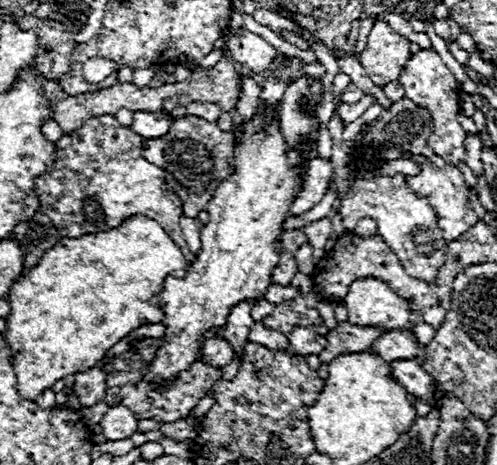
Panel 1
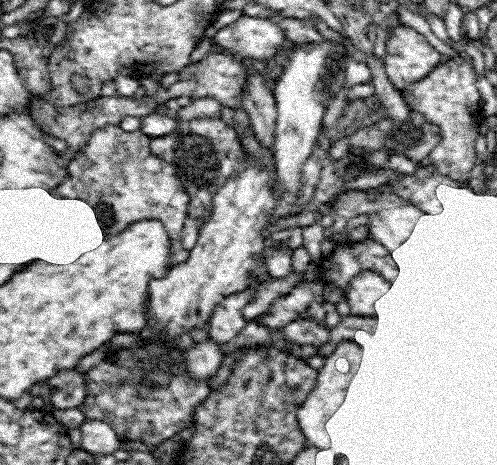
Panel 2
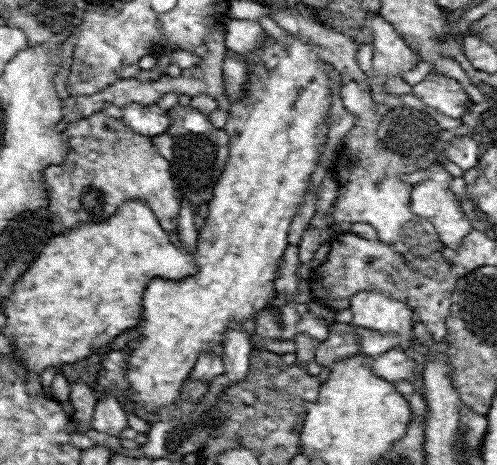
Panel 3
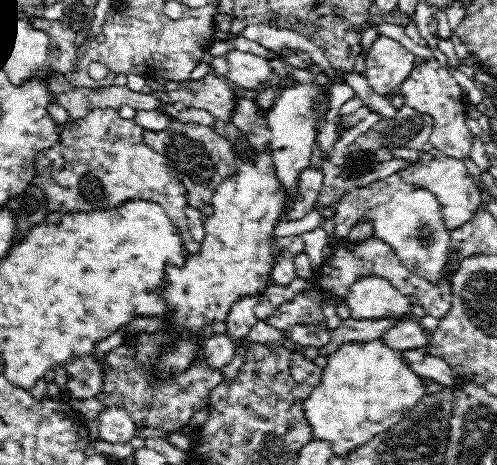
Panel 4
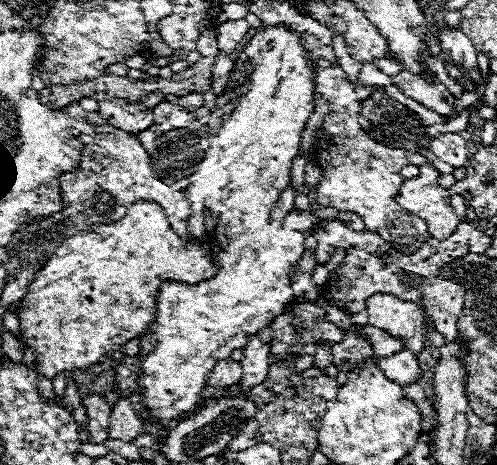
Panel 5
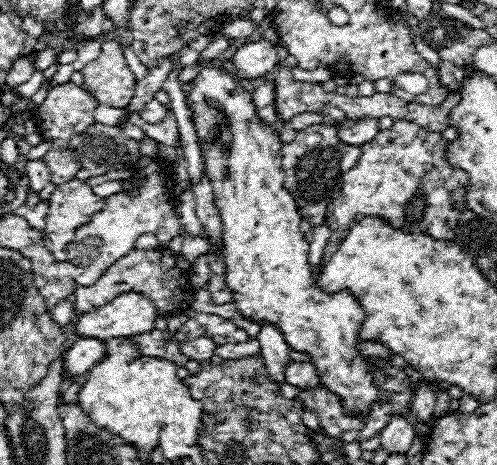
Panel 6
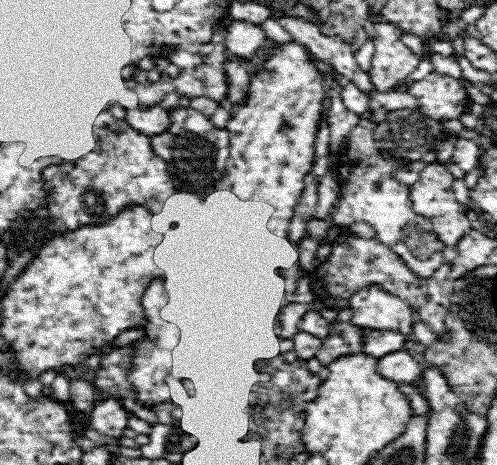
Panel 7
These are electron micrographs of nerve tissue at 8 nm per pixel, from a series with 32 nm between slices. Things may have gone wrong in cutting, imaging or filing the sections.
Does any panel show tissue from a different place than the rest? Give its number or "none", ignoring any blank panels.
none

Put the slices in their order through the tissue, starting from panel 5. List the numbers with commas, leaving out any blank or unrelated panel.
5, 3, 7, 6, 1, 4, 2

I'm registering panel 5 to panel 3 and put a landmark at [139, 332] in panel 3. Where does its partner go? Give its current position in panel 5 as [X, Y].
[153, 336]

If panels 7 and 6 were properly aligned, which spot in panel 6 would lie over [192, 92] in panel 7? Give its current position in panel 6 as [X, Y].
[314, 106]

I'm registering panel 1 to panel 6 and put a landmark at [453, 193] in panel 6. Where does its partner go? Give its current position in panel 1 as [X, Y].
[52, 196]

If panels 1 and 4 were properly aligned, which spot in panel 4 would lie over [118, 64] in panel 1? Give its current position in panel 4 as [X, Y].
[115, 68]

